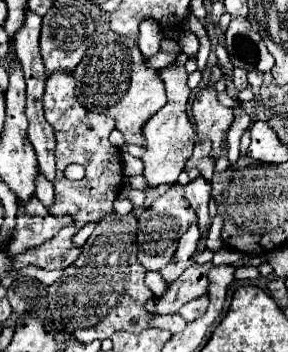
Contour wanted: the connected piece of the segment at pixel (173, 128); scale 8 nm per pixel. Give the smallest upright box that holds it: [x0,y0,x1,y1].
[140,65,196,187]

